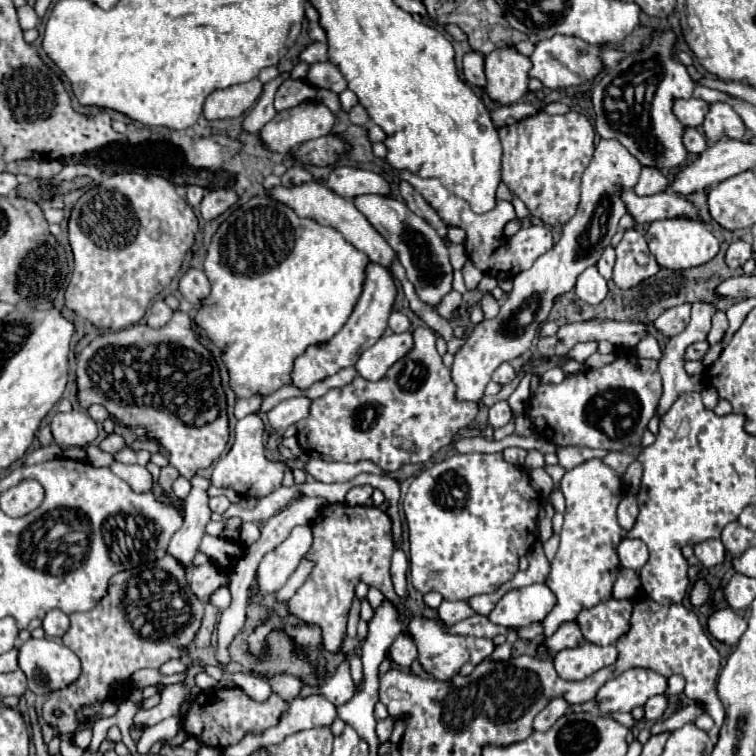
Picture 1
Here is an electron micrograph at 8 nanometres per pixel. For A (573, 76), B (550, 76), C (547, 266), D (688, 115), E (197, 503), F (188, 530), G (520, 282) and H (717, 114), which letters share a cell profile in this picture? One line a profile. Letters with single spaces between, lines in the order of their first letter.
A B
C G
D
E F
H

